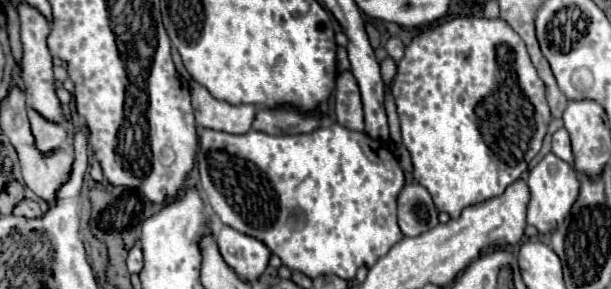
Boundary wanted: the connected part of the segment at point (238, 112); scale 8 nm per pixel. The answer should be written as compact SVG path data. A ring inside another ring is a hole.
M191 81L191 101L199 125L233 135L243 135L251 131L253 119L257 115L255 105L229 105L215 99L203 85L195 81Z

